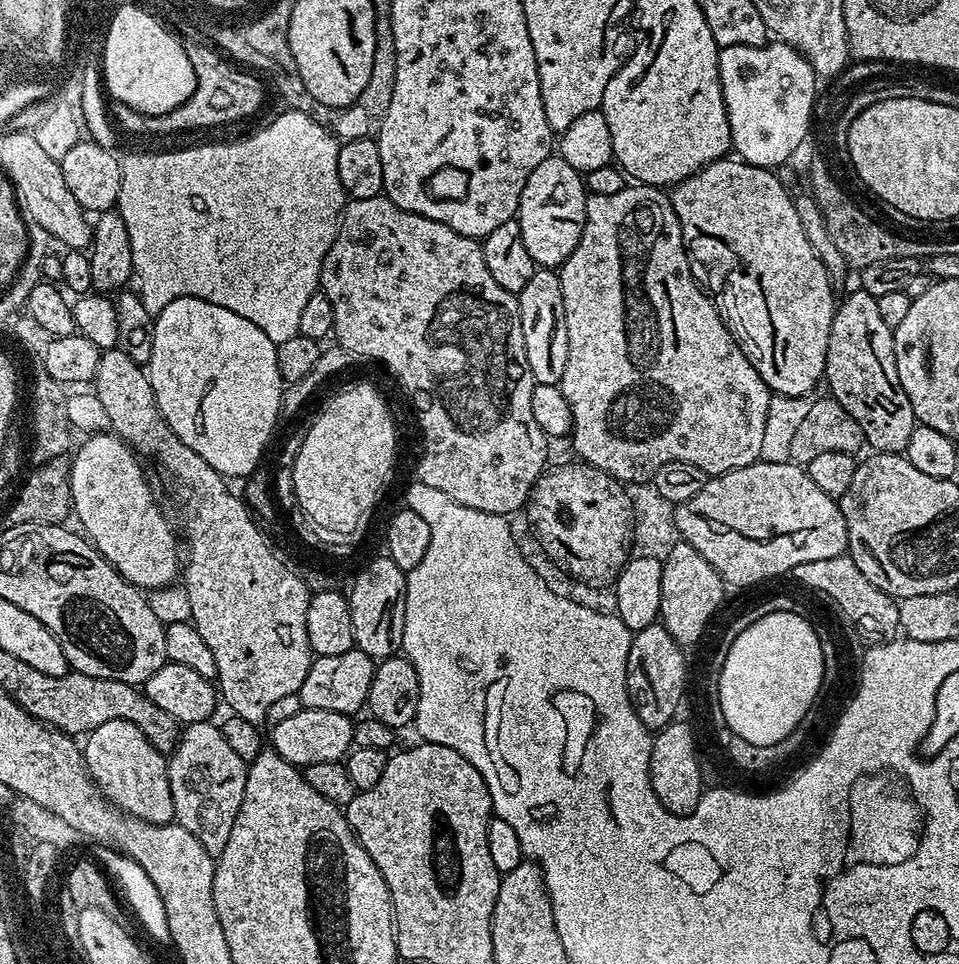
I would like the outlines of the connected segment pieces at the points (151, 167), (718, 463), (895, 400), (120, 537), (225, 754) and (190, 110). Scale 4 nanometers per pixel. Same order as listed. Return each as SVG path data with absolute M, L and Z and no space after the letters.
M284 110L281 116L276 116L265 128L257 130L253 136L245 140L236 140L233 144L200 144L197 148L180 148L177 152L136 152L133 156L124 156L120 165L122 182L120 183L120 198L118 211L126 222L126 232L130 234L131 253L134 254L135 283L140 283L138 295L152 317L158 315L170 302L176 298L202 298L214 306L226 306L226 310L234 310L234 314L242 314L270 342L281 344L289 338L300 335L298 322L302 319L302 309L306 302L320 288L320 271L324 265L326 254L336 237L336 229L340 226L340 217L346 203L346 193L338 178L338 150L340 144L335 136L328 132L314 118L301 112Z
M636 182L618 190L618 194L589 195L582 238L578 238L574 254L570 254L570 258L566 258L566 262L558 269L562 286L562 306L566 310L568 339L566 370L562 370L558 387L570 406L572 448L580 455L577 457L583 463L609 472L613 478L627 485L651 481L652 475L662 470L666 462L690 462L690 466L698 466L698 470L702 470L711 478L757 463L762 454L766 410L770 406L773 393L769 392L762 382L758 370L754 370L754 366L740 348L740 343L733 338L731 330L724 325L724 317L716 309L713 297L709 293L707 296L700 289L692 268L694 269L694 264L684 243L678 214L674 210L669 193L663 187Z
M855 290L835 305L830 326L830 342L826 350L824 380L831 399L836 400L862 426L867 447L877 453L903 453L918 423L910 398L898 382L898 366L894 358L894 329L886 326L878 310L876 297Z
M92 434L76 456L71 457L70 490L72 491L72 512L80 519L79 527L93 548L110 562L122 578L126 578L134 587L141 590L165 588L177 579L182 568L182 552L176 549L176 536L172 533L172 524L164 517L152 488L148 485L148 476L144 473L141 457L133 448L124 443L115 434Z
M212 720L187 725L167 761L175 823L190 830L190 834L202 842L206 854L213 858L220 856L222 850L226 850L226 842L230 842L230 830L234 830L234 818L238 818L242 806L248 764L234 754Z
M204 42L192 43L196 44L185 43L184 49L190 58L190 66L194 66L196 95L166 114L142 114L125 104L109 103L106 108L107 118L121 133L129 132L132 136L172 136L175 132L188 132L191 128L232 124L259 110L260 103L264 100L264 88L259 84L261 81L251 71L225 58L215 47Z

